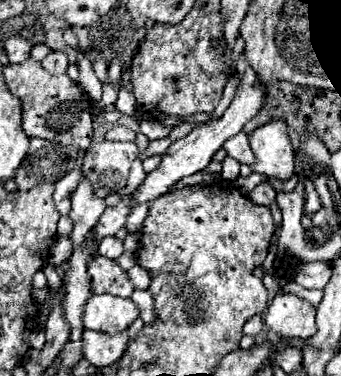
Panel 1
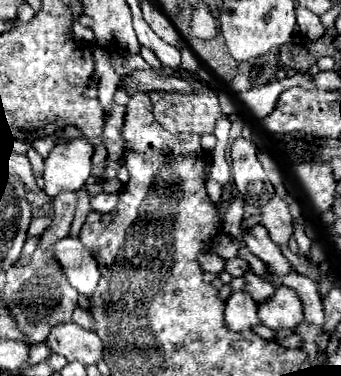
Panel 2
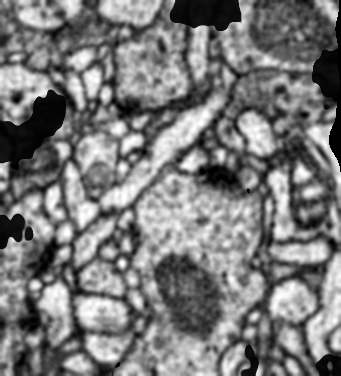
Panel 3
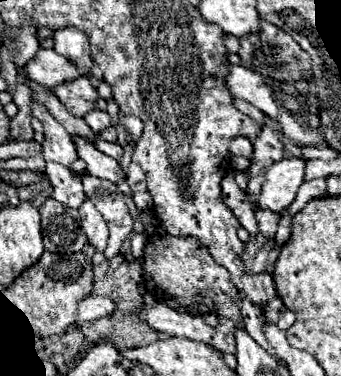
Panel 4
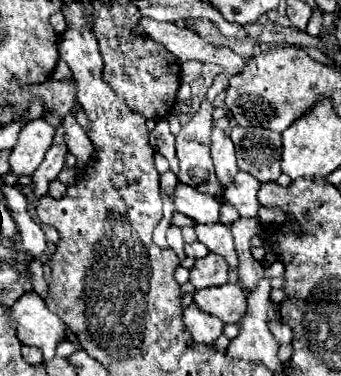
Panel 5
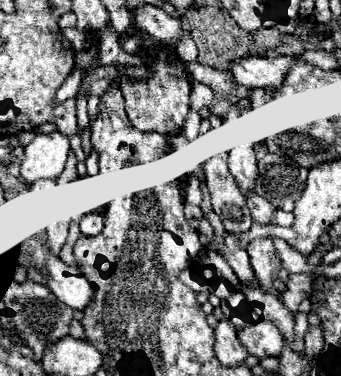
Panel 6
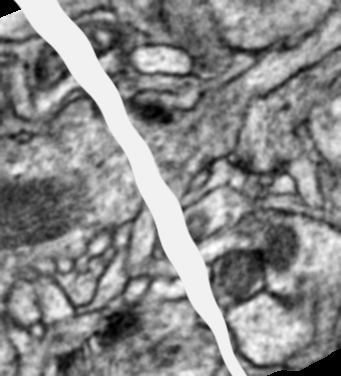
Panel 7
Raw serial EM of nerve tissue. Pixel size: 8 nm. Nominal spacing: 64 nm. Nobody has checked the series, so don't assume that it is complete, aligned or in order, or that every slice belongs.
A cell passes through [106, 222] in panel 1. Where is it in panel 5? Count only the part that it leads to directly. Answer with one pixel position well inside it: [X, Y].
[218, 239]

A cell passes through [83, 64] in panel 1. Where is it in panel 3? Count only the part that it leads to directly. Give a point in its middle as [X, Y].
[72, 87]

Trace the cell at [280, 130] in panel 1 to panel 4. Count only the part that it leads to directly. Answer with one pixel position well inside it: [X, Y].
[283, 177]

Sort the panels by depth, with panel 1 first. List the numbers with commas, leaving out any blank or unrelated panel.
1, 3, 7, 5, 4, 6, 2

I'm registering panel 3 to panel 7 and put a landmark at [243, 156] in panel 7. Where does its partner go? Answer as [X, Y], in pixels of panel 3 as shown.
[135, 112]

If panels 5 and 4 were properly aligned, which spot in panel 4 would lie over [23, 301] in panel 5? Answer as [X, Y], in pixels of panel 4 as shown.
[256, 33]

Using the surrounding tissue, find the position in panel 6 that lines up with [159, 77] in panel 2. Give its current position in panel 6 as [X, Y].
[135, 68]

